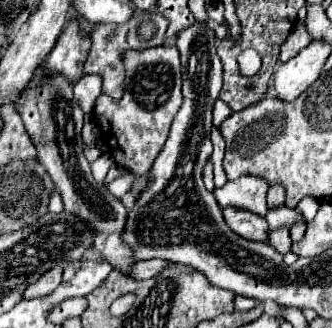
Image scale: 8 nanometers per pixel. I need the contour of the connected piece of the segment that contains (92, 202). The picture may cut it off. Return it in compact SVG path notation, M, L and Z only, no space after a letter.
M43 67L35 71L31 83L37 87L27 89L21 95L21 99L17 101L19 103L17 111L37 149L37 159L45 165L51 179L55 181L63 197L65 211L73 213L77 219L89 225L93 233L93 249L113 269L121 271L125 277L131 277L131 269L135 263L133 249L121 239L127 221L127 207L121 203L121 199L113 197L105 187L97 185L97 181L91 175L89 161L83 155L83 139L81 139L81 127L85 115L77 105L77 99L73 97L73 87L69 87L69 83L61 75L47 77Z

